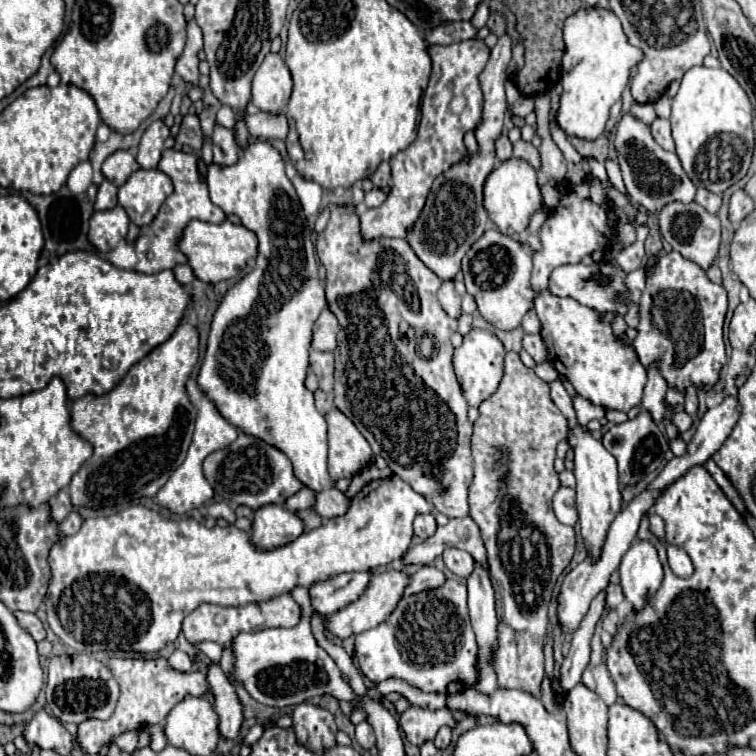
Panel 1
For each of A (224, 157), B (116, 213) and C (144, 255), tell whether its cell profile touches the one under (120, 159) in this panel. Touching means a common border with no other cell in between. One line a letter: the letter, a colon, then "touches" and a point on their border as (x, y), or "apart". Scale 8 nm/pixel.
A: apart
B: apart
C: apart

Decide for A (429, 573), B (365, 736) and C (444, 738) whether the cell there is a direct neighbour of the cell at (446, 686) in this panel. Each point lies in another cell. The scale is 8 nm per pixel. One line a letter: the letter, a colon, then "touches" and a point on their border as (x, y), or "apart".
A: touches (427, 589)
B: apart
C: apart

